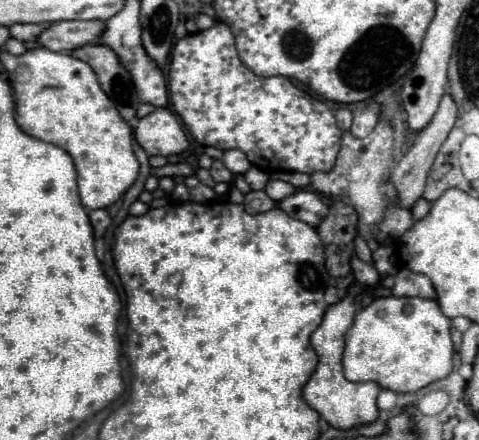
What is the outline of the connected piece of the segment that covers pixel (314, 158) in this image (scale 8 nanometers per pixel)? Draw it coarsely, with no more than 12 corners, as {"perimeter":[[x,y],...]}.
{"perimeter":[[222,22],[176,42],[168,90],[202,146],[328,172],[342,130]]}

